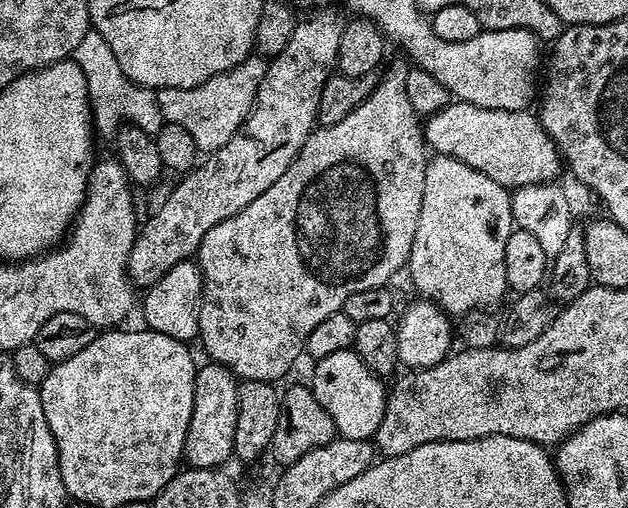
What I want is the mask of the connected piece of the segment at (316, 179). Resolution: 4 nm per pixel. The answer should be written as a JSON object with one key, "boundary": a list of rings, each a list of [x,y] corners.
{"boundary":[[[395,60],[387,77],[380,79],[375,89],[365,98],[357,110],[345,114],[341,122],[325,124],[316,127],[309,134],[305,146],[293,158],[289,170],[265,190],[265,194],[257,194],[245,210],[233,214],[233,218],[225,218],[225,222],[217,222],[205,238],[201,238],[201,246],[197,253],[197,263],[203,275],[203,305],[199,311],[198,343],[203,343],[207,351],[208,361],[228,368],[239,380],[269,380],[279,382],[279,379],[295,364],[295,359],[304,355],[307,339],[312,330],[319,325],[329,314],[342,312],[345,298],[354,294],[356,290],[373,290],[390,285],[391,275],[402,269],[411,256],[413,238],[417,234],[417,218],[421,214],[421,194],[425,190],[425,170],[427,169],[428,153],[425,151],[425,141],[421,131],[421,117],[413,110],[409,103],[409,94],[405,91],[405,78],[407,77],[408,61]]]}

